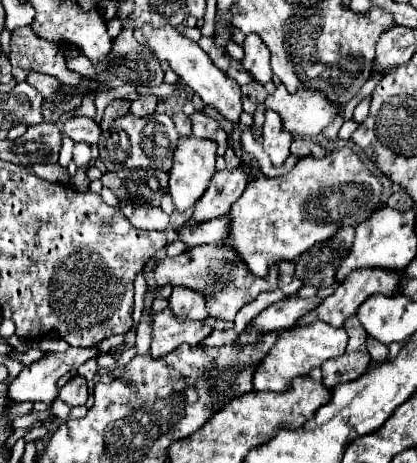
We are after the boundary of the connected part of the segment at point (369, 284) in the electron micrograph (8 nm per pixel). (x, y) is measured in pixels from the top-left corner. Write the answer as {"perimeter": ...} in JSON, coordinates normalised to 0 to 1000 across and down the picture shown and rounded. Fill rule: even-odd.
{"perimeter":[[[856,581],[856,590],[837,590],[837,607],[818,607],[818,611],[823,616],[813,616],[799,637],[775,646],[775,654],[765,663],[755,663],[746,676],[722,685],[712,702],[736,702],[736,698],[751,698],[751,693],[779,693],[799,706],[818,706],[823,693],[832,685],[842,685],[880,641],[890,641],[899,633],[918,633],[918,637],[957,633],[962,590],[923,590],[918,581]]]}

